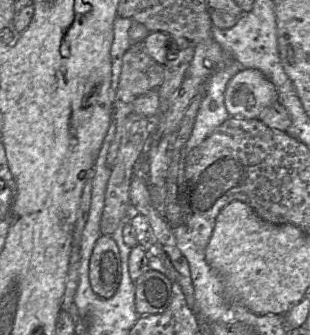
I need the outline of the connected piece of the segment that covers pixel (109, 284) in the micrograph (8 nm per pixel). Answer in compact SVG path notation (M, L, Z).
M110 236L97 239L89 263L89 282L93 292L102 299L111 298L121 281L118 246Z

